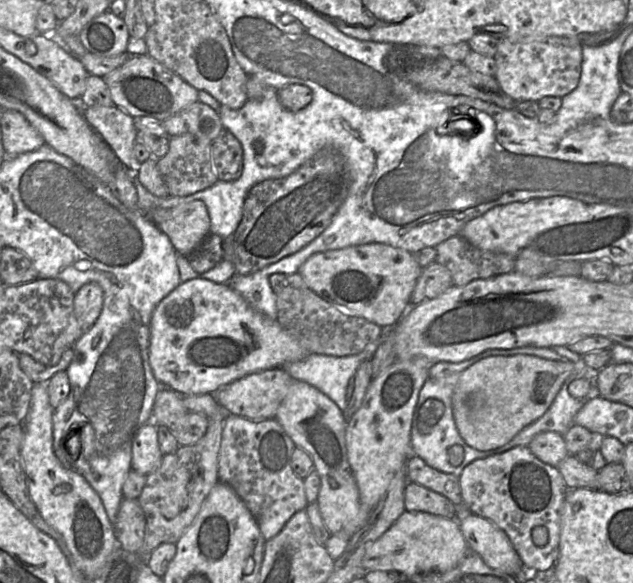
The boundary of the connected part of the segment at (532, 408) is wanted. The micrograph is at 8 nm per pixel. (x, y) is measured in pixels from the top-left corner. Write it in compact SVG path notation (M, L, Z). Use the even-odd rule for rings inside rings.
M512 355L492 356L475 363L460 374L452 395L453 417L459 435L467 445L479 451L490 451L507 444L549 409L562 384L573 373L592 383L596 391L598 371L587 366L582 360L572 363L531 355Z

